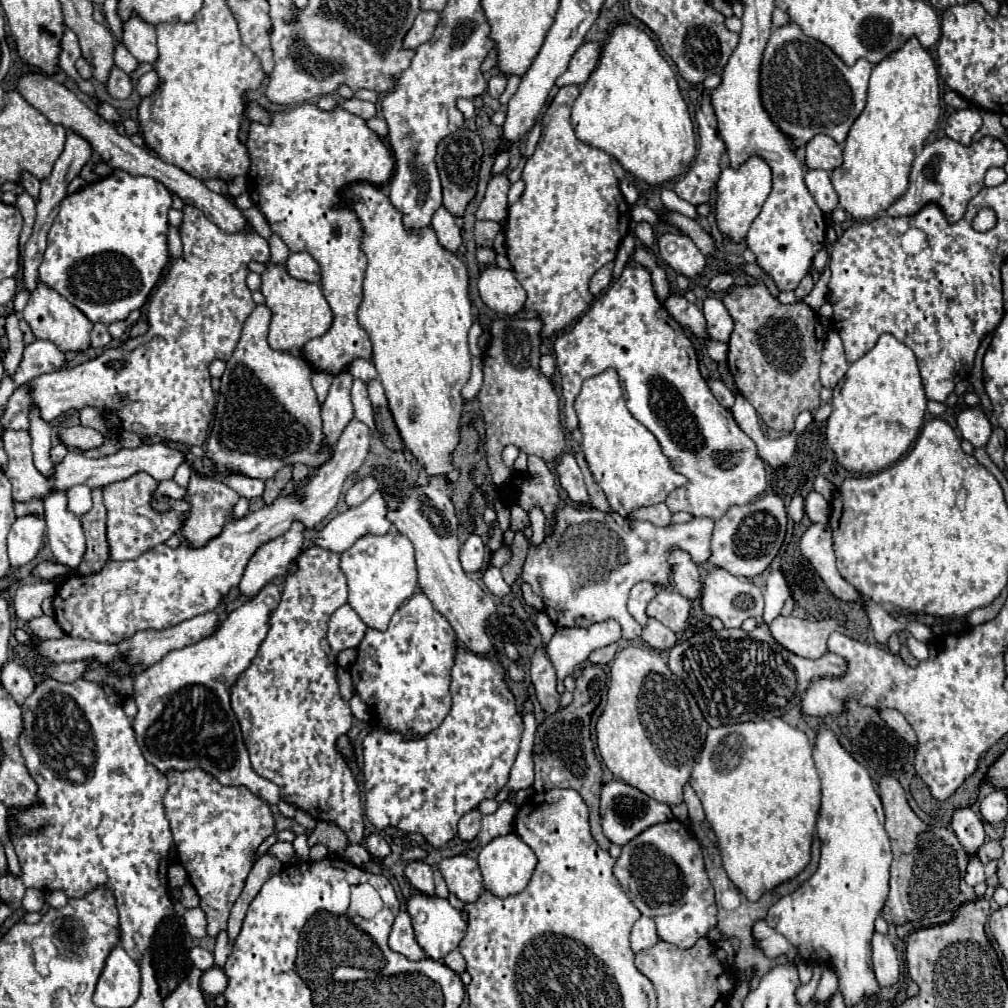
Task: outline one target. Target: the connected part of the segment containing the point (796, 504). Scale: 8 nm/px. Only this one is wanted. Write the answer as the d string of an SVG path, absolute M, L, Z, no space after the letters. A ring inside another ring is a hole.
M794 495L792 501L790 501L790 507L788 507L788 515L794 519L794 521L800 521L802 515L804 515L804 499L800 495Z

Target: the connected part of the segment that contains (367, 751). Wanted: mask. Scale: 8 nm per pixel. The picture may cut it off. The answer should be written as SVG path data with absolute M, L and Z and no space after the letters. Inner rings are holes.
M456 645L456 653L454 653L454 667L452 667L452 683L450 683L450 695L452 695L452 709L450 713L446 715L446 719L440 723L440 727L436 731L430 731L426 735L416 735L416 737L410 737L406 739L404 733L398 733L398 731L390 731L390 729L372 729L366 739L364 739L364 789L366 789L366 817L368 821L376 827L376 829L386 829L386 827L396 827L400 831L406 831L406 833L420 833L428 839L428 843L432 847L442 847L446 845L450 839L456 837L456 825L460 821L462 815L466 815L468 811L476 809L480 805L482 799L494 799L496 793L506 785L508 781L508 775L510 775L510 769L516 761L516 755L518 755L518 749L520 749L520 739L522 739L522 729L524 729L524 723L522 723L522 715L518 713L518 707L516 707L516 699L504 679L504 665L502 661L496 657L496 655L478 655L478 653L472 653L470 649L466 649L464 645Z

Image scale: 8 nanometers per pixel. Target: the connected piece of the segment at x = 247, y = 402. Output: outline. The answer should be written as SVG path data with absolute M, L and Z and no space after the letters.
M256 305L244 321L240 341L226 361L206 451L218 467L264 481L284 465L322 465L332 453L318 449L324 435L320 405L310 383L312 369L304 359L268 345L270 321L272 313L266 305Z

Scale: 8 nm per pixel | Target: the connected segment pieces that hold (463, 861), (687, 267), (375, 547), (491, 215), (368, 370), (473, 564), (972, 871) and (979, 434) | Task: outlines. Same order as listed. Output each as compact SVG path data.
M454 855L440 863L440 873L448 891L464 903L474 903L482 893L482 877L478 863L468 855Z
M676 232L665 233L657 240L662 259L680 275L694 277L706 267L706 257L690 237Z
M402 533L360 537L340 555L340 569L348 581L348 605L368 627L380 631L388 627L394 611L414 595L418 585L414 547Z
M506 173L494 175L492 181L488 183L486 195L476 211L476 219L492 219L492 221L504 221L506 219L506 209L508 209L508 189L510 189L510 179Z
M356 359L356 361L352 361L352 365L350 365L348 369L350 369L350 373L352 373L354 379L360 379L360 381L364 381L364 383L370 383L372 379L378 377L378 371L374 369L372 361L366 361L366 359Z
M470 533L466 543L460 549L460 563L466 573L480 571L486 563L486 545L478 533Z
M972 859L972 861L970 861L970 865L968 865L968 871L966 871L964 881L966 881L968 885L972 885L972 887L974 887L974 885L978 885L978 883L984 883L984 881L986 881L984 865L982 865L980 861Z
M966 407L958 415L956 425L962 433L962 439L970 441L974 447L984 447L992 433L992 425L980 407Z

